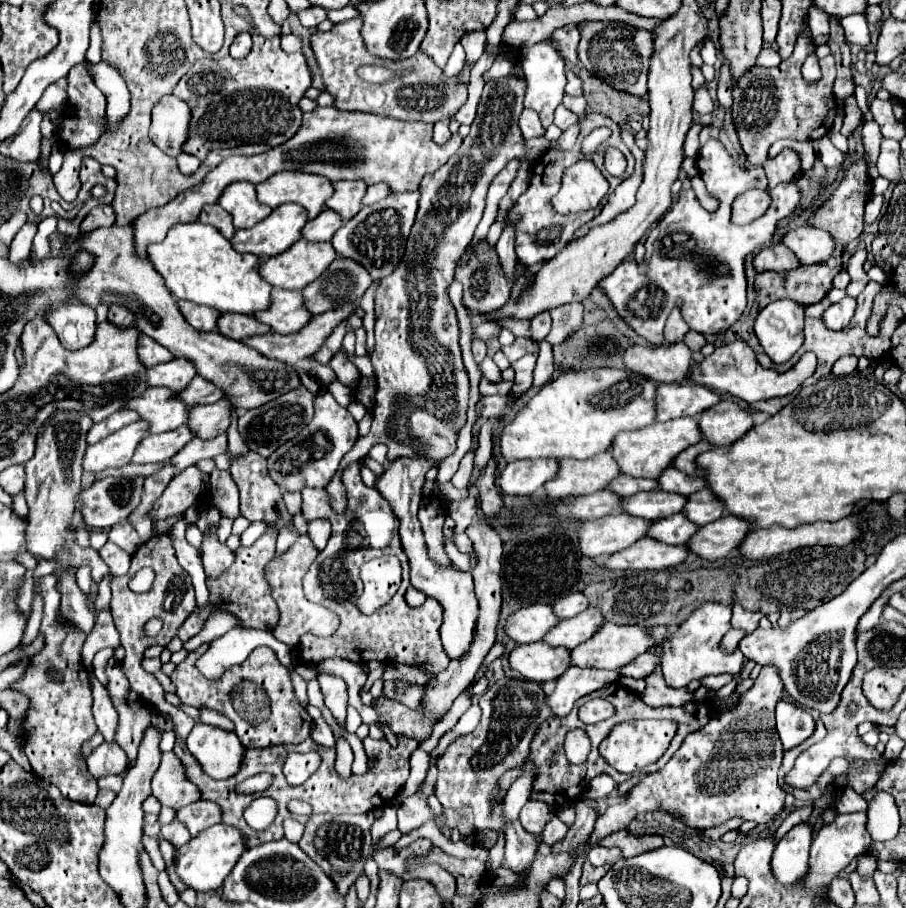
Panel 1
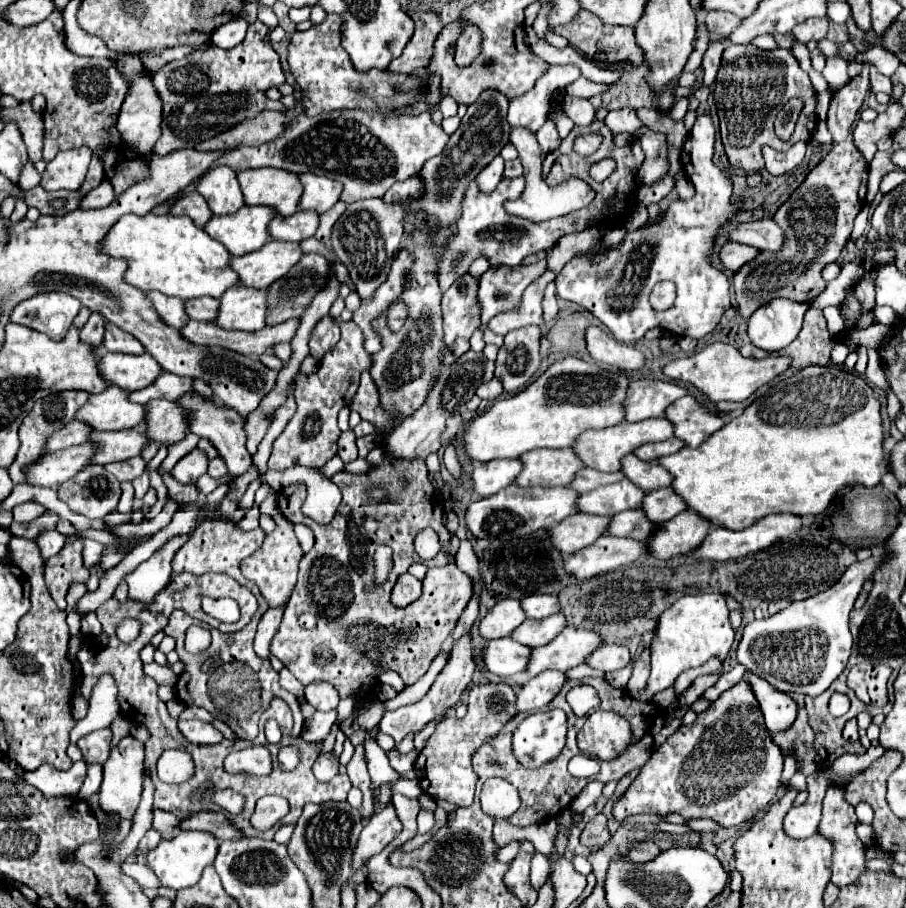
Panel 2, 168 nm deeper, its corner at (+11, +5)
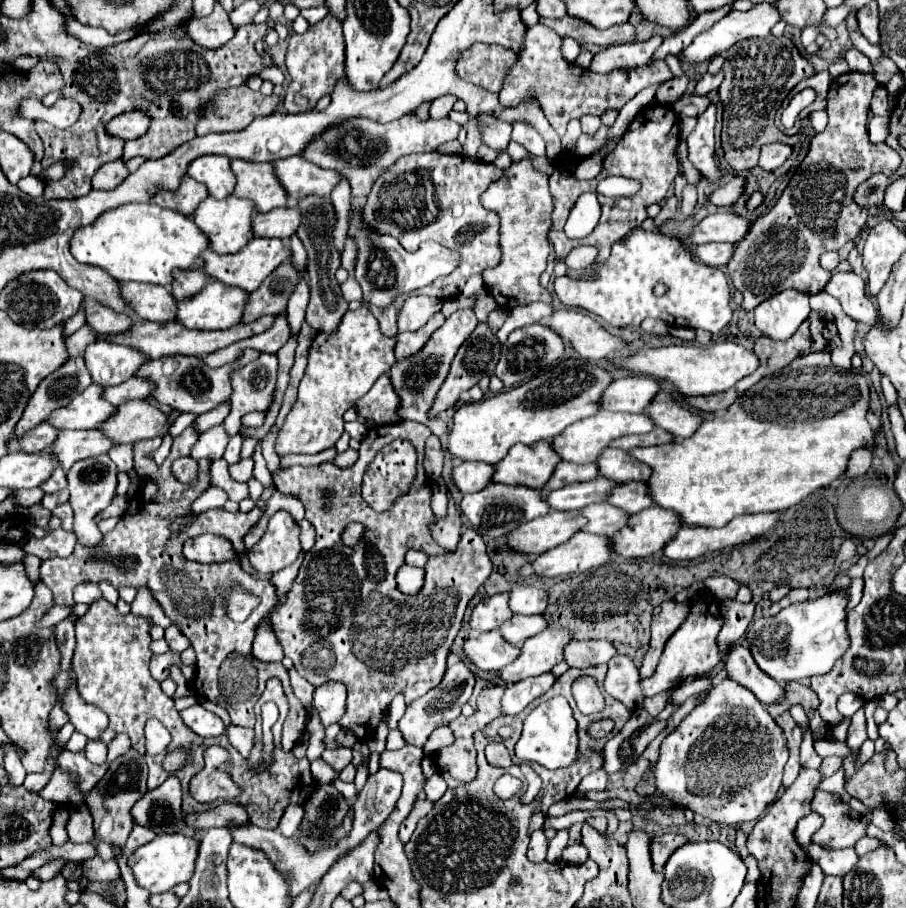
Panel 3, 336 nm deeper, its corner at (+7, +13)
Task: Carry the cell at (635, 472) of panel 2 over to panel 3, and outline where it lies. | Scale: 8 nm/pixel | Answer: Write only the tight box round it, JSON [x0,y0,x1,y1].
[596,448,650,482]

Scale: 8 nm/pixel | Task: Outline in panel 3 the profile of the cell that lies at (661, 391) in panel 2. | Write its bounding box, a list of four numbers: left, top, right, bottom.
[600,376,660,414]

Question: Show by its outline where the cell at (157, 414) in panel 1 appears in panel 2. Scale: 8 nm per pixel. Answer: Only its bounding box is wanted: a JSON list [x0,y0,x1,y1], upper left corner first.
[76,386,146,430]

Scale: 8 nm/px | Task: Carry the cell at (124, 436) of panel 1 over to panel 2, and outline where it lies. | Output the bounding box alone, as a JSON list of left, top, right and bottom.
[28,440,98,488]

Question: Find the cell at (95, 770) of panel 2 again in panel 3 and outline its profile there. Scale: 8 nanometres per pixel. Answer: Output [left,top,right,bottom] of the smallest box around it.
[86,740,108,764]

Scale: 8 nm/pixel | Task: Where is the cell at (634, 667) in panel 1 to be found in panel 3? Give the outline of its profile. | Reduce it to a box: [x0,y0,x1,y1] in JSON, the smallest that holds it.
[564,640,616,668]

